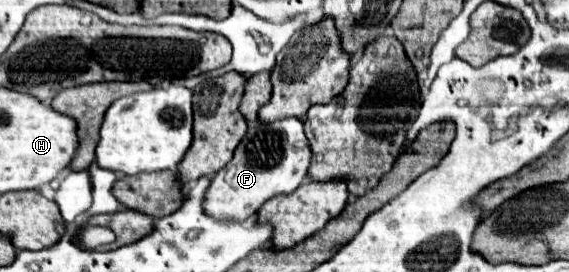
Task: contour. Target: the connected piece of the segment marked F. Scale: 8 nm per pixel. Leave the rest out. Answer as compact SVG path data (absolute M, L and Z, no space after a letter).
M282 119L274 123L250 125L246 137L234 151L232 161L216 173L204 197L204 213L214 219L244 221L280 193L292 193L306 177L310 167L310 145L300 119Z

